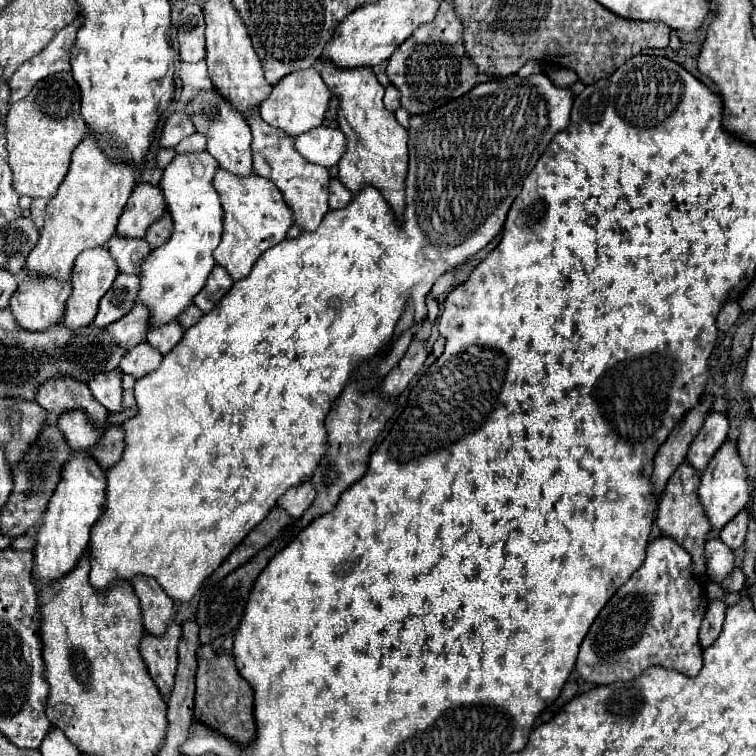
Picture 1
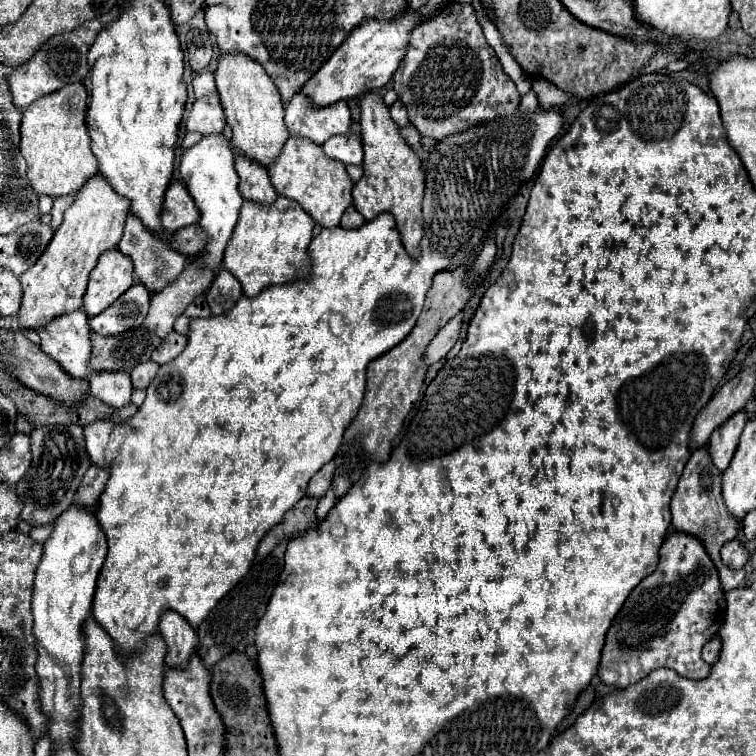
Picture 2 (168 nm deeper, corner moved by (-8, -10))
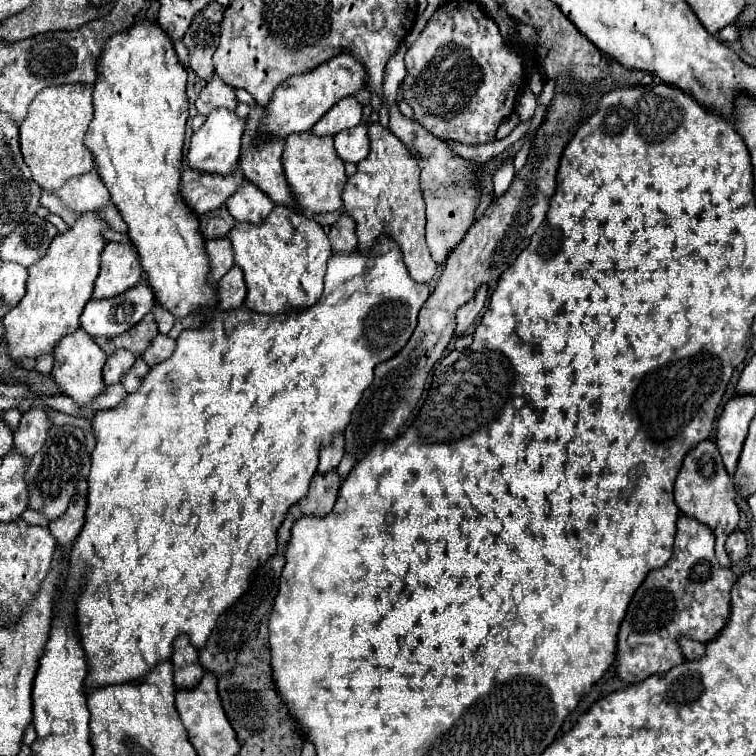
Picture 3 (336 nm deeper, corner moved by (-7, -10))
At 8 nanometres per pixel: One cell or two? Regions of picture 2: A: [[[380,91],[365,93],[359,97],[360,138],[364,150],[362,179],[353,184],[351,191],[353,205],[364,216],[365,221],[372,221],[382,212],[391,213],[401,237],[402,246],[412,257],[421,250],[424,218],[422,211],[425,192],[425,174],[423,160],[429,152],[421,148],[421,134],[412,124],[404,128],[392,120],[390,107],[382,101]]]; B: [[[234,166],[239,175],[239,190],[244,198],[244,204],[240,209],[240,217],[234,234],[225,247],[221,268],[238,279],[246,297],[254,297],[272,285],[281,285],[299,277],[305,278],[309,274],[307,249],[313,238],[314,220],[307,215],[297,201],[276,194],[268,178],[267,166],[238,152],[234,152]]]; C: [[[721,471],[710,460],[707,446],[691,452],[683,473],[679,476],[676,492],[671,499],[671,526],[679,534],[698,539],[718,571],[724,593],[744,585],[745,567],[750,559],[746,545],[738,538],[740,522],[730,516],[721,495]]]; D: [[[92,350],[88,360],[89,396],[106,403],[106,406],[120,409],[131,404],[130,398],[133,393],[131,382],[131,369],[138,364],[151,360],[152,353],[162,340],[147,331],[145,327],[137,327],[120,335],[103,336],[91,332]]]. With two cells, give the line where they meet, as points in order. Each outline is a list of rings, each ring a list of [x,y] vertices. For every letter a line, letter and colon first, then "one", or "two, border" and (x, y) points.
A: two, border (401, 128), (399, 132), (422, 160)
B: two, border (277, 195), (269, 203), (249, 198), (244, 200)
C: two, border (737, 537), (727, 541), (720, 548), (719, 556), (730, 568), (742, 570)
D: two, border (128, 372), (117, 370), (90, 373)

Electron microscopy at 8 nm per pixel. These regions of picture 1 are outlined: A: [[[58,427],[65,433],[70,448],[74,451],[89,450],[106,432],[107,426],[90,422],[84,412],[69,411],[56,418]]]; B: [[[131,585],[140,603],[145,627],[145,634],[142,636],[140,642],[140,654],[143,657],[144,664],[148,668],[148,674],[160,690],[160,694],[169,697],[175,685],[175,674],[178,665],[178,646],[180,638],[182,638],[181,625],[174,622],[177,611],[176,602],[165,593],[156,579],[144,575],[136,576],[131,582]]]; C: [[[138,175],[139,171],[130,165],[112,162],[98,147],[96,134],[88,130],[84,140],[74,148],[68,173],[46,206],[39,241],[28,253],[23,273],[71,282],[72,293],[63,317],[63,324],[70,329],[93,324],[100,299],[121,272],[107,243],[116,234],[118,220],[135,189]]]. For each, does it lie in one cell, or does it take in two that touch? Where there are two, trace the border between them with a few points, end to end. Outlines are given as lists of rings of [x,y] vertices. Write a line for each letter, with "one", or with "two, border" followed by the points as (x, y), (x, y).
A: one
B: two, border (173, 622), (162, 634), (154, 635), (147, 631), (145, 632)
C: two, border (106, 244), (82, 250), (75, 257), (70, 280)

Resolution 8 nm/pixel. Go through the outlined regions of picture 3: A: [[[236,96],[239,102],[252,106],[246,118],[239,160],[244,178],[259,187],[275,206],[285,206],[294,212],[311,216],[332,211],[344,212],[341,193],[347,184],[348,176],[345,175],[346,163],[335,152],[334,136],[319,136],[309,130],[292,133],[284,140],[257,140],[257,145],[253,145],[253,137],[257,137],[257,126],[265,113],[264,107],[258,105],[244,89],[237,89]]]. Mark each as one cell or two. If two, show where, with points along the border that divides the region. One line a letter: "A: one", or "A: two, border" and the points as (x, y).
A: two, border (284, 140), (281, 154), (282, 168), (286, 183), (300, 211)

